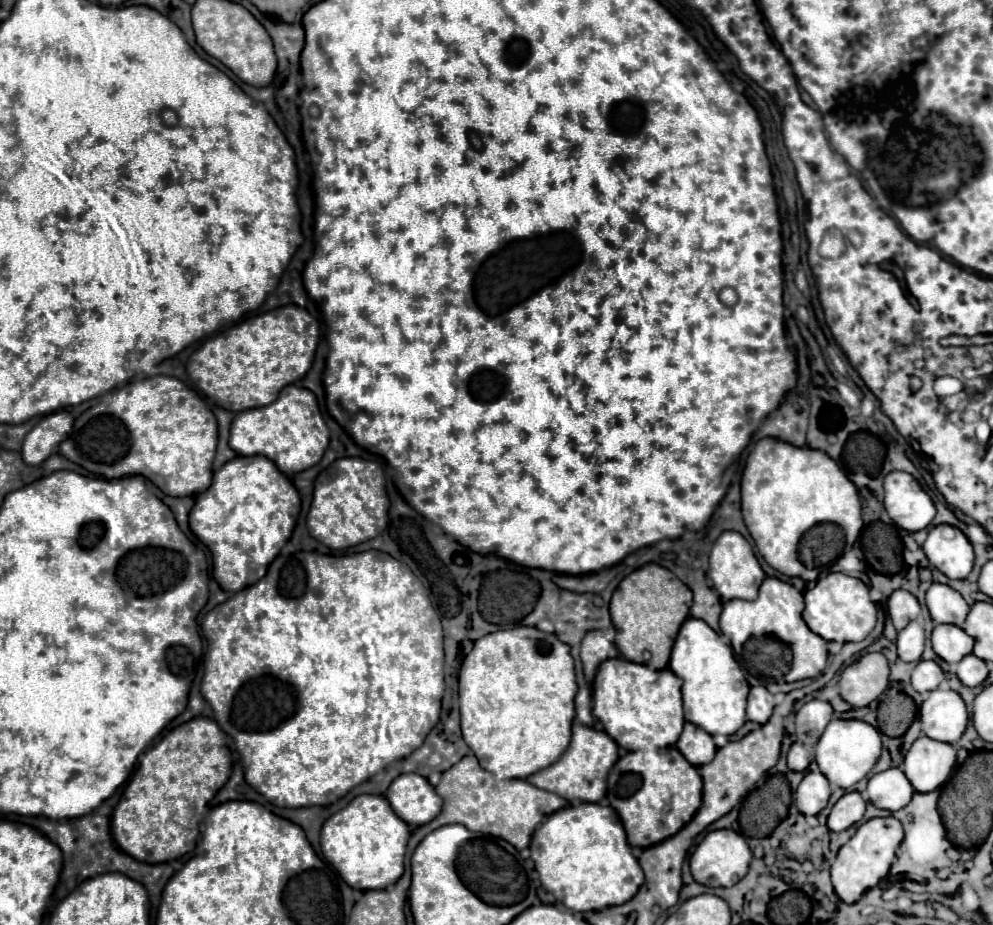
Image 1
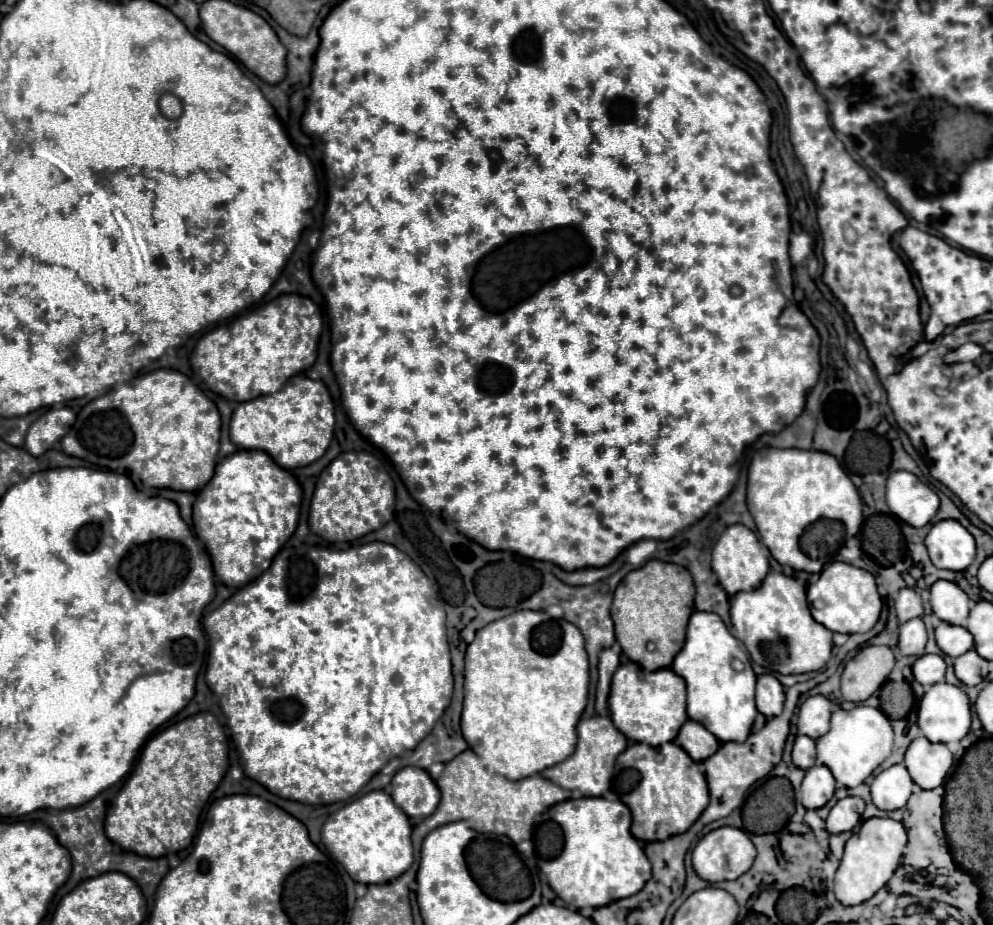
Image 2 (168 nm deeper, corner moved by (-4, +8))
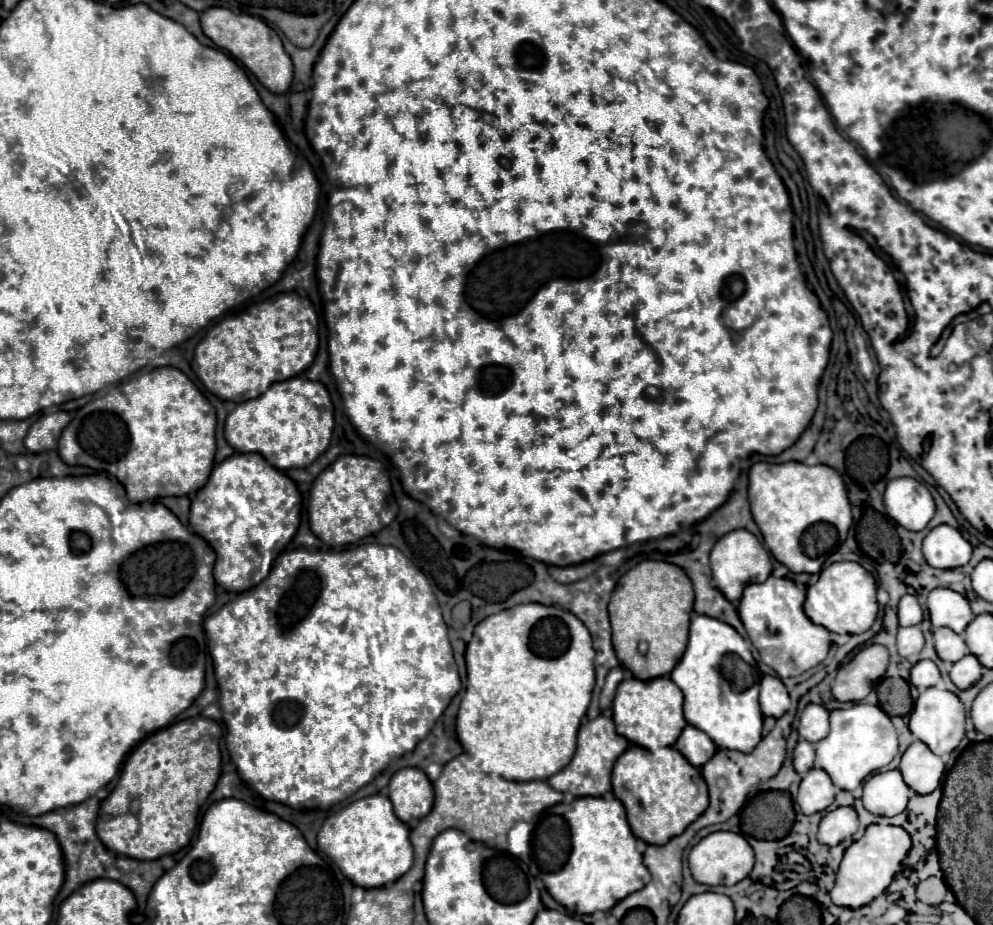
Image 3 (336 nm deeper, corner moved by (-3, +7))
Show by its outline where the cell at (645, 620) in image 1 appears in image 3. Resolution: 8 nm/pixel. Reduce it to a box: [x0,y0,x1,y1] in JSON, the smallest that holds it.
[609,560,693,680]

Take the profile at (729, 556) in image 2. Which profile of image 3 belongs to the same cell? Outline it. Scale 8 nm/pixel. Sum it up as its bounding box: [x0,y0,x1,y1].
[710,530,771,602]

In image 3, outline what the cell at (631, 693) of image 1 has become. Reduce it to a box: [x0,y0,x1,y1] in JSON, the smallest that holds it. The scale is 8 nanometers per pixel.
[613,676,687,750]

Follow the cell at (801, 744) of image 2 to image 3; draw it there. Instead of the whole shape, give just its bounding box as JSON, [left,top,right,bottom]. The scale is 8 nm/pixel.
[793,740,815,776]

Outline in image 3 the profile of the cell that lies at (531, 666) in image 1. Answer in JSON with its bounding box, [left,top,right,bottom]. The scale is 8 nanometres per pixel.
[457,604,595,780]

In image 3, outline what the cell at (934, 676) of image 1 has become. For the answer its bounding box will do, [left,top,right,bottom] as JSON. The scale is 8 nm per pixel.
[911,660,941,690]

